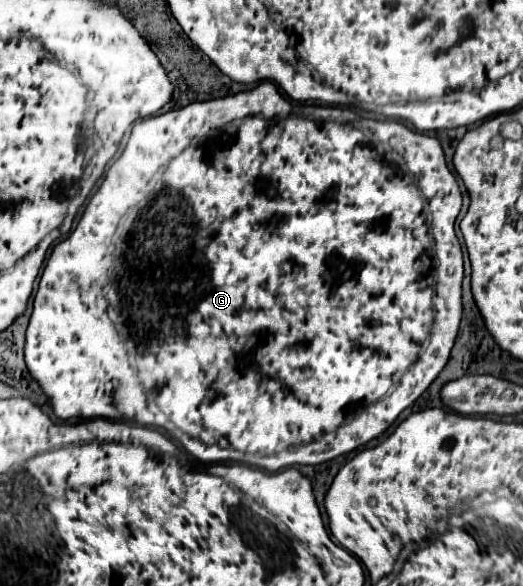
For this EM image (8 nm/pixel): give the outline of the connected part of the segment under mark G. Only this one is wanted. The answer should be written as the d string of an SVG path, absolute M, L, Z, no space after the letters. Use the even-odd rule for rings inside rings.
M262 81L252 91L242 91L238 95L228 95L228 97L222 97L222 99L210 99L210 101L190 103L188 107L174 109L174 111L168 111L168 113L162 113L162 115L156 115L156 117L148 117L148 119L142 119L142 121L136 121L134 123L124 153L108 169L108 173L106 173L106 177L104 177L98 193L86 205L80 223L76 225L76 229L62 243L58 243L54 247L54 251L50 255L50 261L46 263L46 267L42 271L42 277L40 277L40 283L38 283L38 291L36 291L36 297L34 297L34 311L32 311L32 317L30 317L28 331L26 331L26 349L24 349L26 365L30 369L30 375L40 383L40 387L44 389L44 393L50 397L52 407L54 407L54 413L60 419L74 419L74 417L76 419L92 419L94 417L94 419L114 419L114 421L118 421L122 417L122 413L126 413L122 419L169 432L173 440L182 443L188 453L192 453L196 459L200 459L204 463L210 463L210 461L236 461L236 463L264 467L268 471L280 471L280 469L292 467L292 465L318 465L318 463L330 461L330 459L334 459L338 455L350 453L350 451L354 451L360 445L366 445L368 441L372 441L374 437L378 437L380 433L384 433L394 423L394 419L428 389L428 385L438 377L438 373L448 363L450 349L452 349L454 339L458 335L458 325L460 325L460 317L462 317L463 313L460 297L462 297L464 263L462 247L460 247L460 241L458 241L456 231L454 231L454 221L456 221L456 217L460 213L460 207L462 207L462 193L460 193L460 187L456 183L456 177L450 173L450 169L448 169L448 165L444 161L444 151L442 151L438 139L428 137L428 135L422 135L422 133L414 133L406 125L402 125L398 121L390 121L390 119L386 119L386 121L374 121L374 119L370 119L370 123L366 122L366 120L361 121L361 118L358 115L356 116L352 110L347 112L348 120L346 120L345 107L333 107L334 111L340 111L341 113L337 117L332 116L318 119L320 115L314 117L310 113L310 109L308 109L308 113L302 113L302 111L296 113L294 111L294 115L270 115L270 103L288 103L288 101L280 95L273 83L270 83L270 81ZM426 201L428 201L430 213L432 213L432 235L434 235L434 239L430 239L430 215L426 215ZM130 223L132 223L132 227L136 223L154 225L154 233L150 235L146 231L146 239L142 243L140 241L140 235L134 235L134 229L130 227ZM112 255L114 255L114 271L112 271L112 275L109 277L108 269L112 265ZM116 329L118 331L134 329L134 333L126 333L126 341L120 341Z

